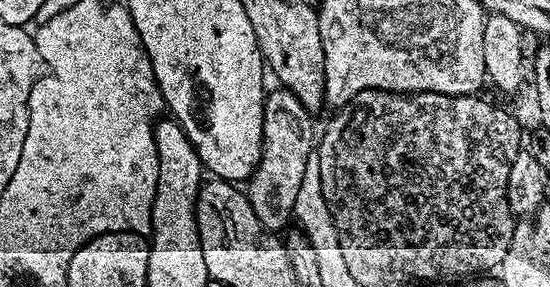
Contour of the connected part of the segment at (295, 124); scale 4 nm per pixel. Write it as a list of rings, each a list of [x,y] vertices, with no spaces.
[[[268,90],[263,100],[263,152],[259,164],[245,183],[245,194],[253,205],[253,213],[257,213],[263,227],[276,233],[282,232],[288,226],[287,222],[292,222],[297,193],[301,190],[301,180],[305,177],[305,165],[309,165],[309,157],[317,147],[317,131],[315,135],[315,127],[311,124],[312,112],[307,111],[291,91],[278,90]]]

